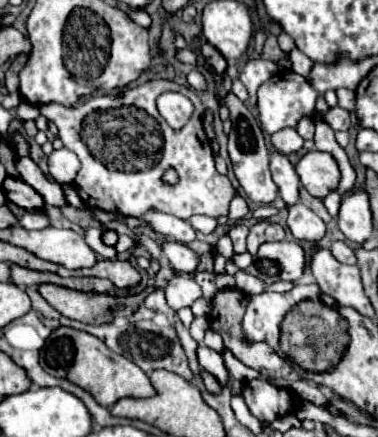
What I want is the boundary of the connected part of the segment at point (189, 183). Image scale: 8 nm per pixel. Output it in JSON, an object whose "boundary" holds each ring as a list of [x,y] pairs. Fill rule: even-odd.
{"boundary":[[[149,80],[141,86],[127,88],[119,94],[105,94],[105,96],[93,96],[89,100],[81,100],[75,106],[61,106],[61,104],[45,104],[41,106],[41,114],[55,122],[59,128],[59,138],[63,140],[63,146],[77,154],[81,160],[81,170],[75,178],[75,190],[81,196],[81,200],[89,208],[101,208],[107,212],[117,212],[123,216],[143,216],[149,210],[173,214],[177,218],[187,220],[193,214],[205,214],[205,216],[227,216],[229,214],[229,202],[237,194],[231,180],[217,172],[211,142],[203,132],[201,118],[203,118],[203,104],[197,96],[197,92],[189,86],[179,86],[169,80]],[[163,92],[181,92],[189,96],[189,100],[195,104],[195,112],[191,120],[185,124],[185,128],[173,132],[169,124],[165,124],[165,118],[157,110],[157,98]],[[173,168],[179,174],[179,182],[175,186],[169,186],[163,182],[163,174]]]}

